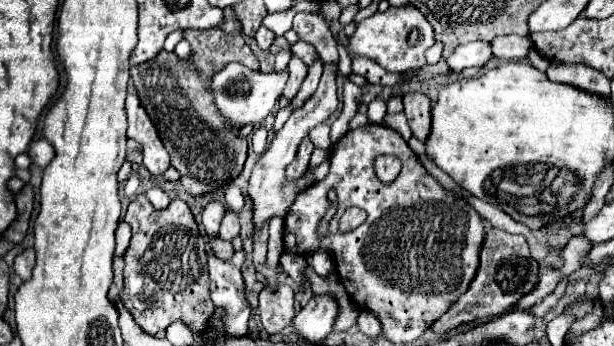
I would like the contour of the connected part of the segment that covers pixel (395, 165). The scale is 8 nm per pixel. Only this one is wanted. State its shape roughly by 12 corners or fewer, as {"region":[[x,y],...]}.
{"region":[[379,156],[375,172],[385,184],[395,180],[401,160]]}

